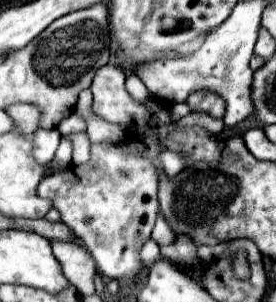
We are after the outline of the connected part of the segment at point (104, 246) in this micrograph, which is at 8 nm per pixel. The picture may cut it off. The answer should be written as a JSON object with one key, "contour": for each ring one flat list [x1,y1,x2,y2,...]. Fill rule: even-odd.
{"contour":[[96,143,92,145,92,157,86,165,70,165,64,173,50,175,42,179,38,185,38,195,46,197,54,203,54,207,62,215,62,223,66,223,74,235,82,241,82,245,90,251,90,255,96,261,98,273,116,279,116,281,132,281,138,277,142,261,140,261,140,249,150,239,156,213,158,213,158,175,156,167,140,157,124,151,116,143]]}

